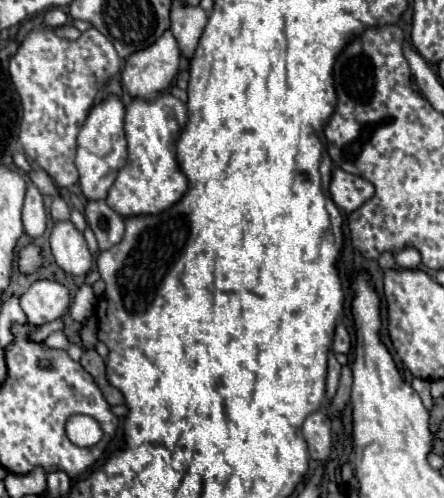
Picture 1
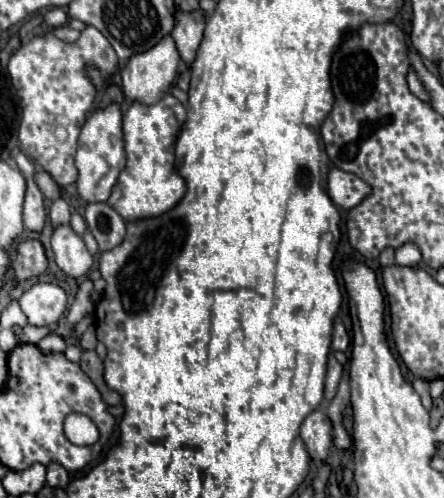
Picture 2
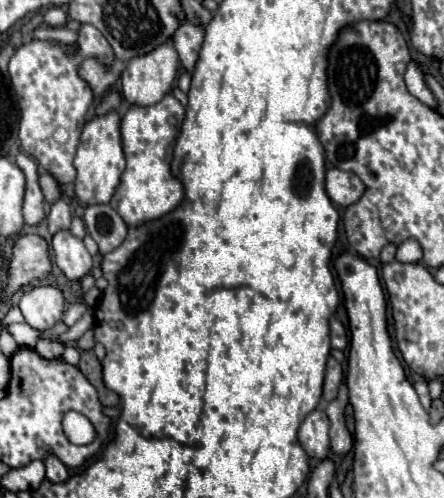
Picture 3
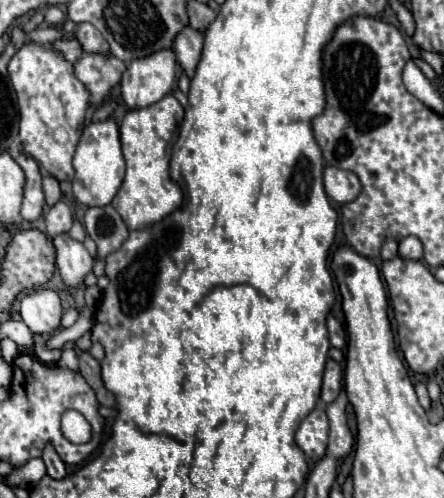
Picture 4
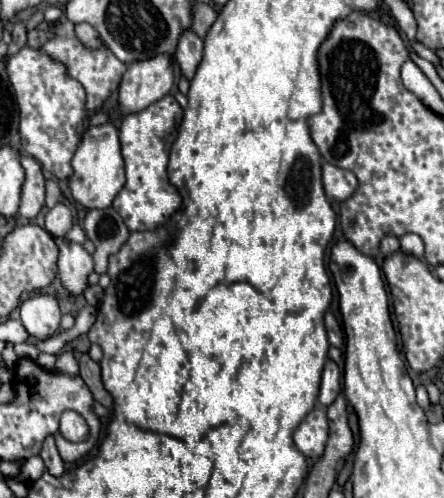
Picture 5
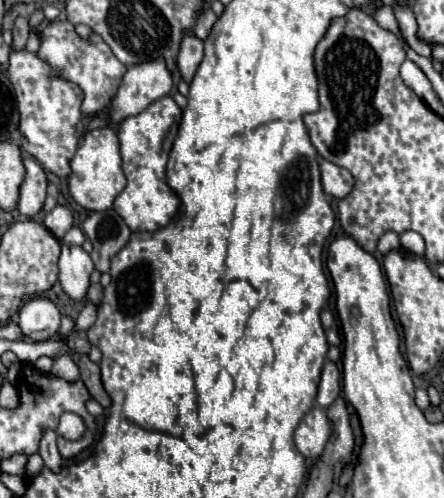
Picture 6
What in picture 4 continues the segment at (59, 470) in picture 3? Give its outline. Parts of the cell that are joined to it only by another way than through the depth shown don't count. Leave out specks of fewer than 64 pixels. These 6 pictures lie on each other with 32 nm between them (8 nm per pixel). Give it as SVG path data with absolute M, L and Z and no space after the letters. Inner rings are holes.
M52 442L46 444L46 448L44 448L44 452L42 452L42 460L44 460L44 464L46 464L48 476L52 476L52 478L56 478L56 480L66 476L66 464L64 464L64 462L60 460L60 456L56 454Z

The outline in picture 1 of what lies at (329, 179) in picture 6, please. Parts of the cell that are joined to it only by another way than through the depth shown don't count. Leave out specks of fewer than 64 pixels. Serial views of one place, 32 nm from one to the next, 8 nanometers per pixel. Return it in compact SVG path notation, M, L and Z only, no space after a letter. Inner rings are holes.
M336 168L330 180L330 194L336 206L340 206L344 212L352 212L372 198L374 188L364 178Z

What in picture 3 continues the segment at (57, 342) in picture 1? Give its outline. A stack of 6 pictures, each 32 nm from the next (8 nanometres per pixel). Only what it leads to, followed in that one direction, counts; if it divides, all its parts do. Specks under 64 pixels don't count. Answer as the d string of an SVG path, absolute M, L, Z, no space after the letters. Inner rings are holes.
M40 338L34 346L34 350L44 358L44 360L54 360L54 358L60 358L62 352L64 352L64 346L62 344L56 344L48 338Z

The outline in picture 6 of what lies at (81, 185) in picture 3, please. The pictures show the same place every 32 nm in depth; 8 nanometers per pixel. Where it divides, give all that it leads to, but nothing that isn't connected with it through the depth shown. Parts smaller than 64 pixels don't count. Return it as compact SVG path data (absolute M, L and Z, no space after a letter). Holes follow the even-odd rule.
M110 126L92 130L84 136L78 152L72 158L72 174L68 178L68 188L72 198L90 212L104 212L112 208L114 198L124 190L126 176L122 172L122 160L118 152L118 138Z

